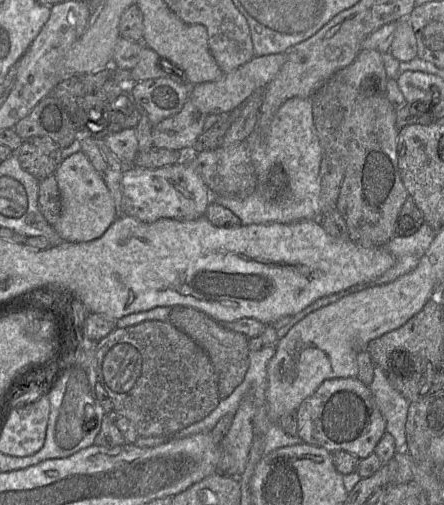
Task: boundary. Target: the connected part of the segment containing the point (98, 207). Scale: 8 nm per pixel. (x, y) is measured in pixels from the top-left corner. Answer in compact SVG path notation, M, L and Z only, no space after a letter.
M76 152L63 159L55 171L62 213L53 225L64 242L87 242L101 237L117 218L117 210L105 182L87 156Z

